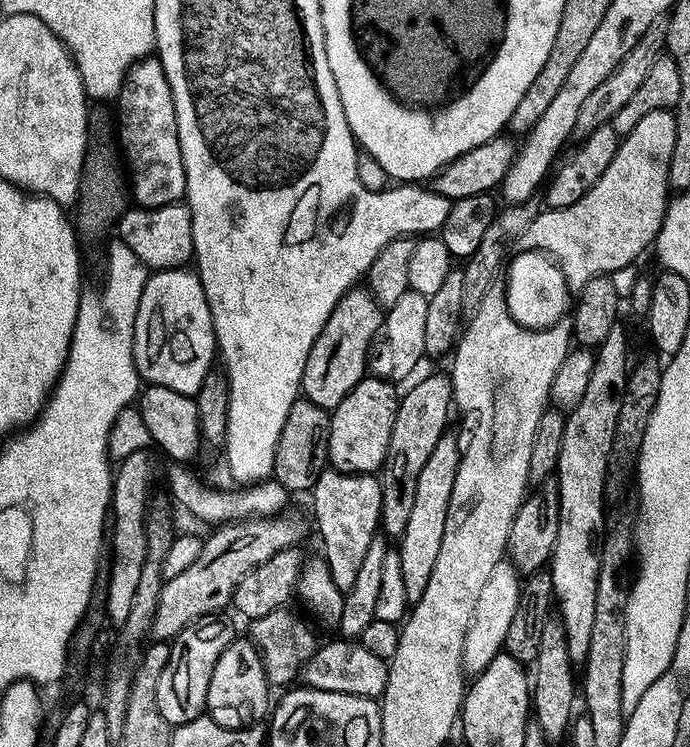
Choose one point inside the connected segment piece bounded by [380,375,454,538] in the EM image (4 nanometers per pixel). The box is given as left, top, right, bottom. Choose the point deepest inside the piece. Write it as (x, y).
(422, 417)

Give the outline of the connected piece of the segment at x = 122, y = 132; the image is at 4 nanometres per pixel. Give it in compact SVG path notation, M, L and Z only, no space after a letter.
M155 55L136 61L124 75L118 97L118 143L130 181L130 196L141 208L175 204L185 195L186 170L178 142L178 122L166 70Z

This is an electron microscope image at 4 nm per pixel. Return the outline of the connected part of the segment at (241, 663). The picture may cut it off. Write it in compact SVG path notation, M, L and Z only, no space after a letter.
M233 639L232 644L226 646L226 650L222 650L222 654L214 666L214 674L210 674L210 686L206 694L207 715L211 716L212 720L218 722L218 726L222 726L223 728L246 728L259 725L261 723L260 719L263 716L265 719L270 712L268 691L270 691L270 685L268 675L264 669L264 663L260 657L260 651L256 649L251 639Z

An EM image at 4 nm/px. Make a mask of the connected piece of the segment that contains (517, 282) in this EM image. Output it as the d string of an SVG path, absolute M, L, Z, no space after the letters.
M526 251L515 253L506 268L506 276L508 278L504 282L505 300L507 308L510 310L511 316L516 322L524 328L532 331L540 331L543 328L555 327L561 320L563 314L567 313L570 306L570 289L565 282L563 269L548 255L543 252Z

